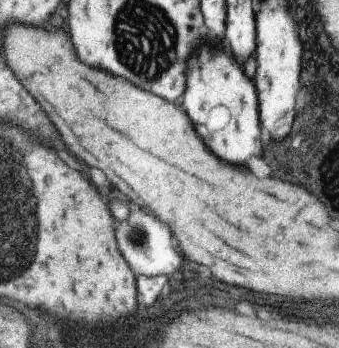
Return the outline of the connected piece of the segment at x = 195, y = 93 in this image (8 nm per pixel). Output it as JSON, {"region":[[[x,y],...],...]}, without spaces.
{"region":[[[203,45],[187,61],[185,71],[185,91],[181,95],[181,103],[207,151],[211,151],[211,155],[215,155],[219,161],[235,167],[245,167],[249,159],[261,157],[257,97],[253,83],[243,75],[239,65],[223,51],[207,49]]]}

